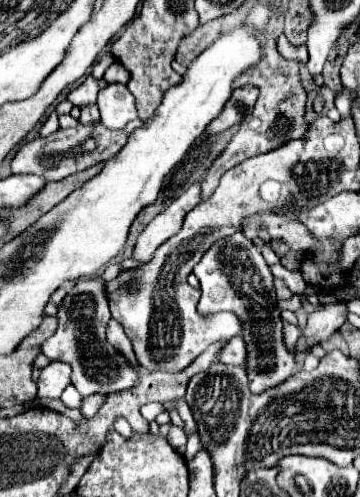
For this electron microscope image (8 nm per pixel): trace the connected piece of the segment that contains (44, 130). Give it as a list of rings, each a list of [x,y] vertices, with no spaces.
[[[52,112],[50,116],[48,116],[48,120],[42,124],[42,128],[40,128],[40,136],[50,136],[50,134],[54,134],[58,130],[58,114],[56,112]]]

